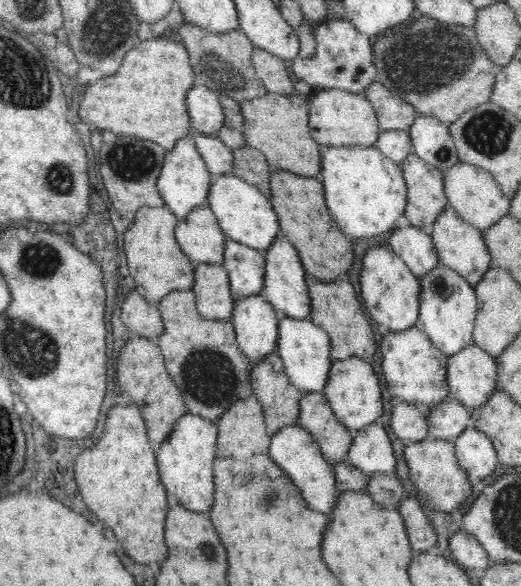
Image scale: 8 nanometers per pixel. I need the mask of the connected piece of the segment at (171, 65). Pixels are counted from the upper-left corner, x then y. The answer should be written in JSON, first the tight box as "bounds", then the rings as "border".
{"bounds":[79,34,196,151],"border":[[[164,34],[143,42],[139,41],[124,55],[122,65],[116,73],[98,79],[92,87],[87,85],[79,103],[80,117],[82,122],[90,123],[94,127],[108,127],[110,131],[118,133],[118,137],[132,136],[150,140],[169,151],[179,139],[188,136],[188,129],[192,128],[187,111],[186,93],[196,83],[195,78],[188,50],[174,38]]]}

